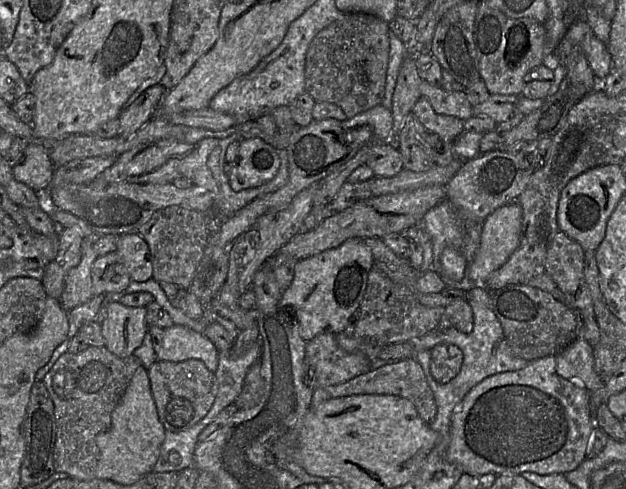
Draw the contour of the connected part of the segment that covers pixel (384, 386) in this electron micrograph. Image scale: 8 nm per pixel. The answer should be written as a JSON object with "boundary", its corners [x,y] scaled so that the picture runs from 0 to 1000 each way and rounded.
{"boundary":[[[663,730],[620,742],[599,757],[589,757],[581,765],[572,767],[550,783],[516,789],[502,796],[498,812],[498,832],[506,832],[514,822],[529,814],[550,812],[567,806],[615,806],[633,808],[657,820],[669,851],[682,867],[693,861],[698,847],[698,828],[692,800],[688,798],[679,763]]]}

